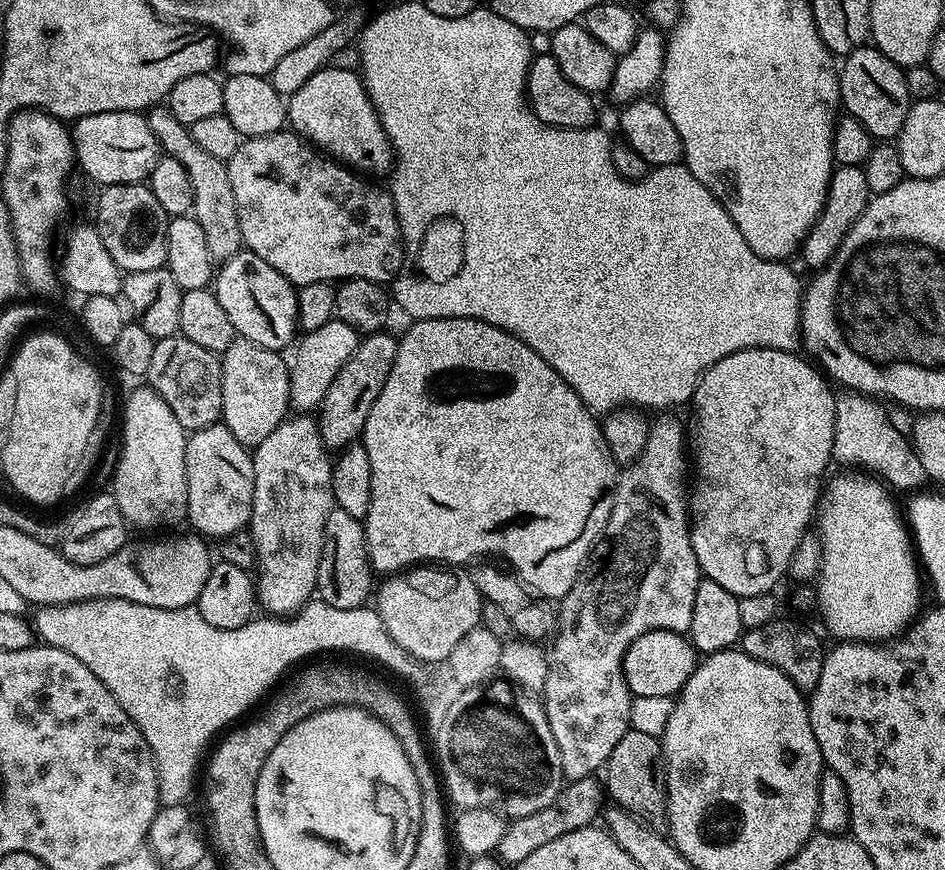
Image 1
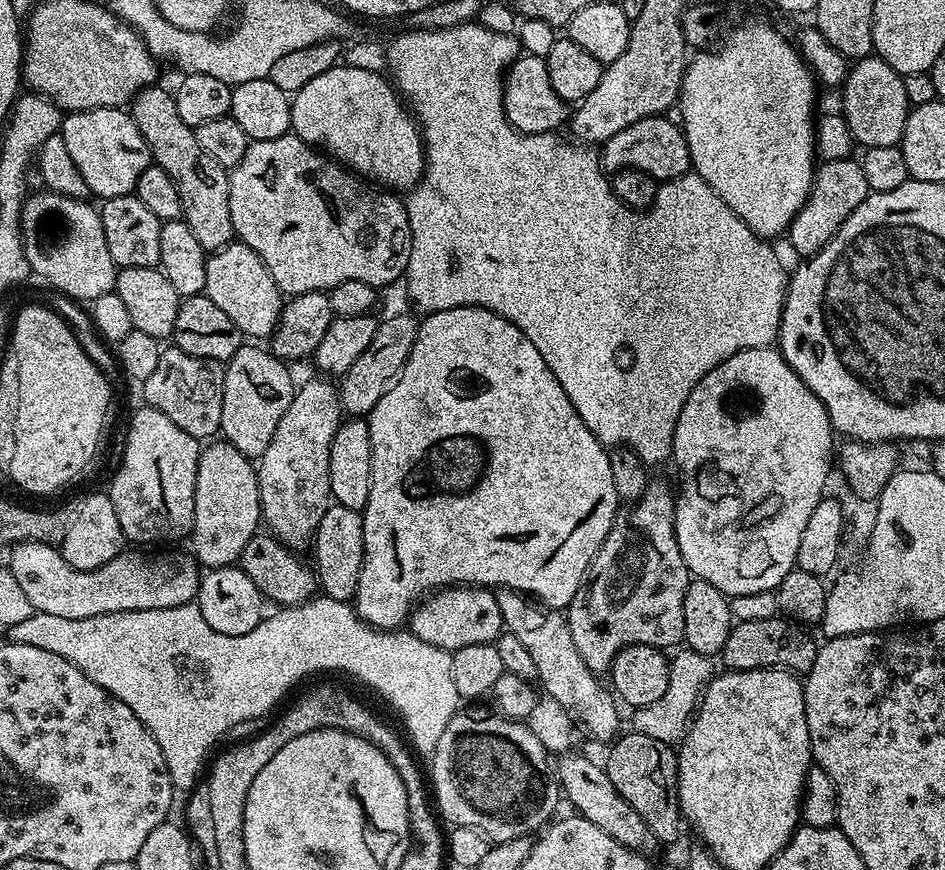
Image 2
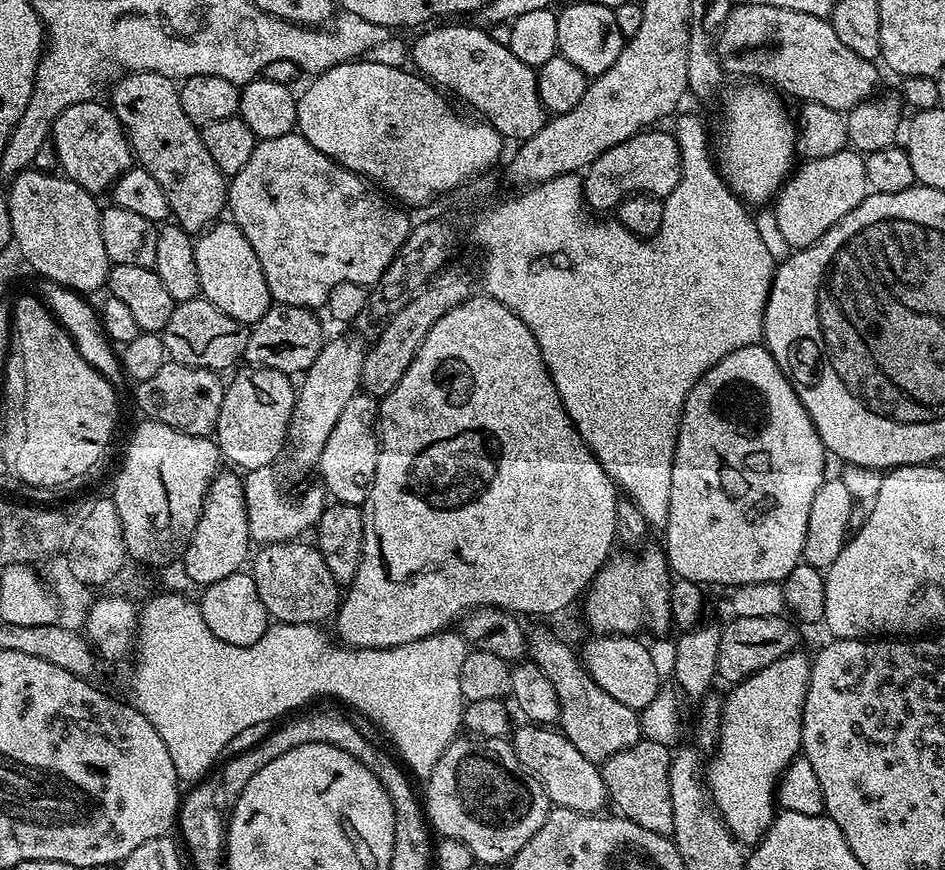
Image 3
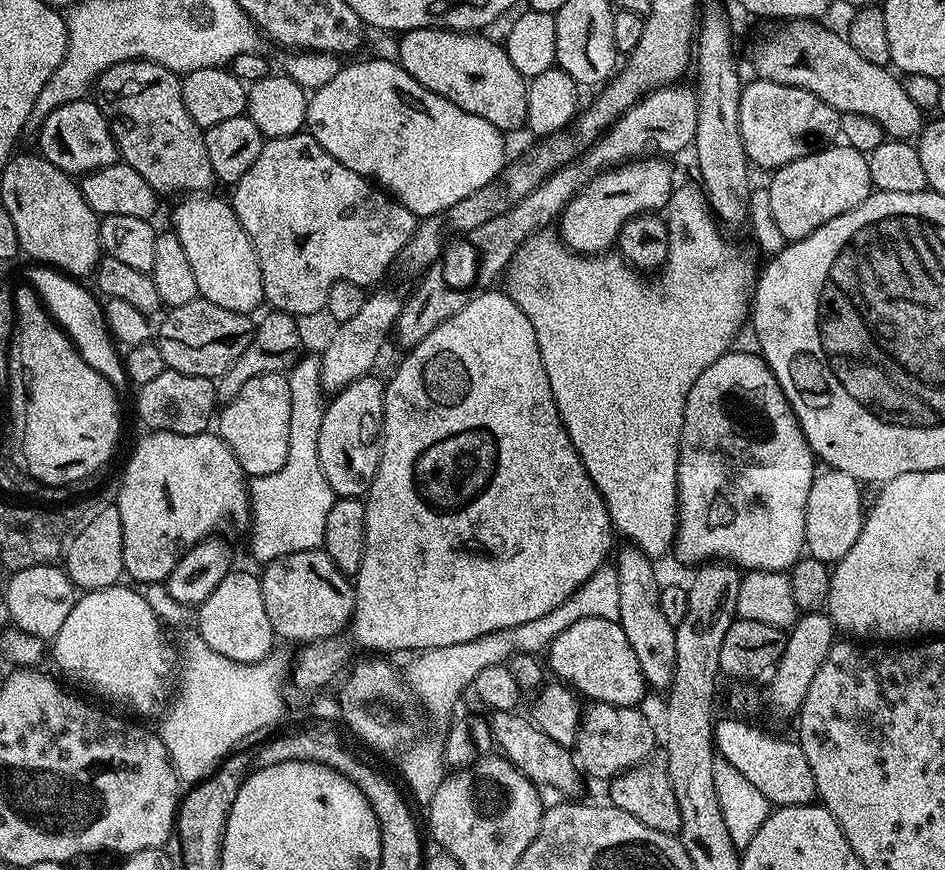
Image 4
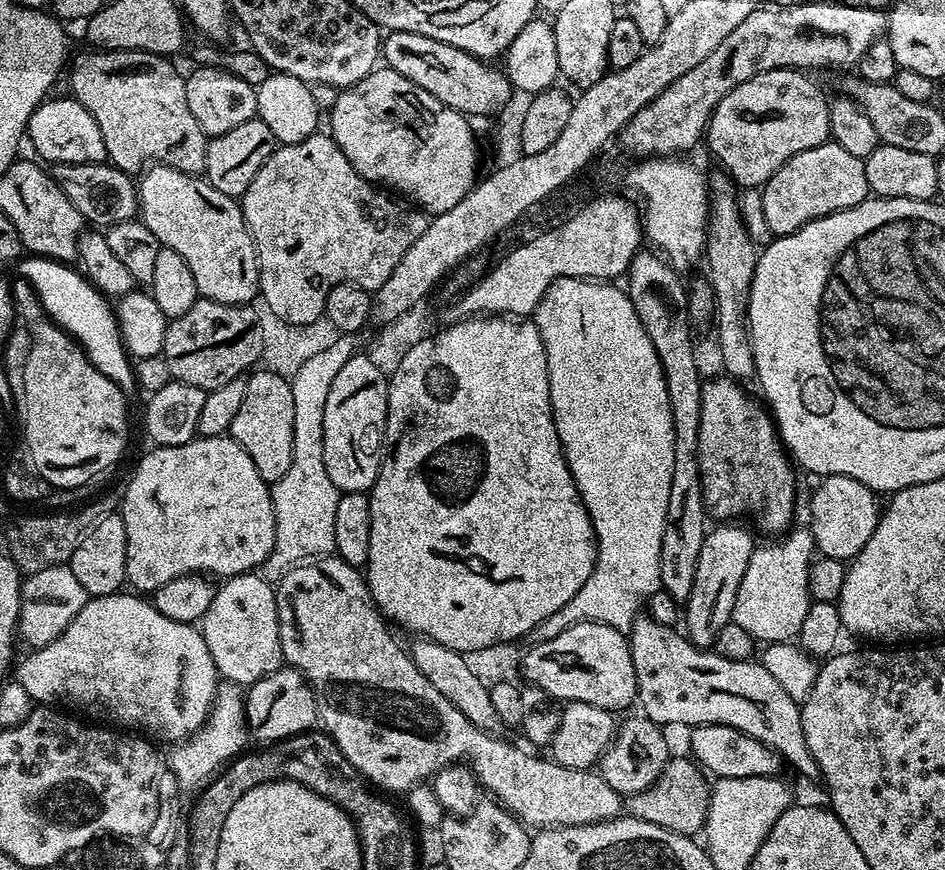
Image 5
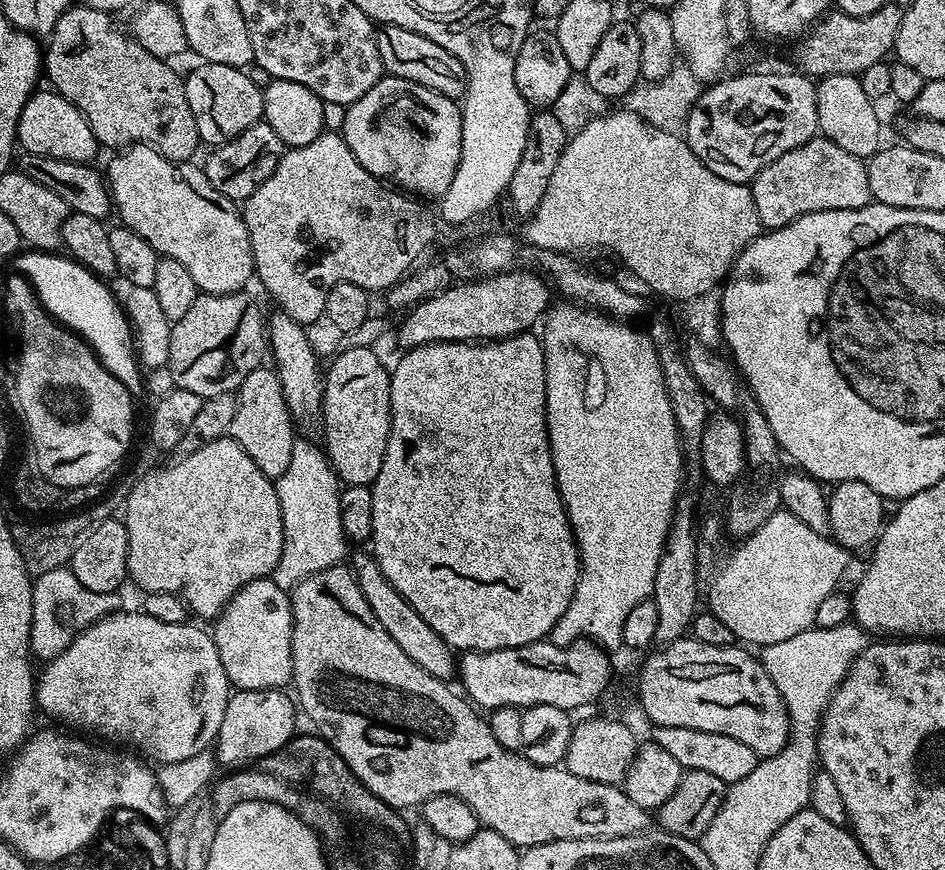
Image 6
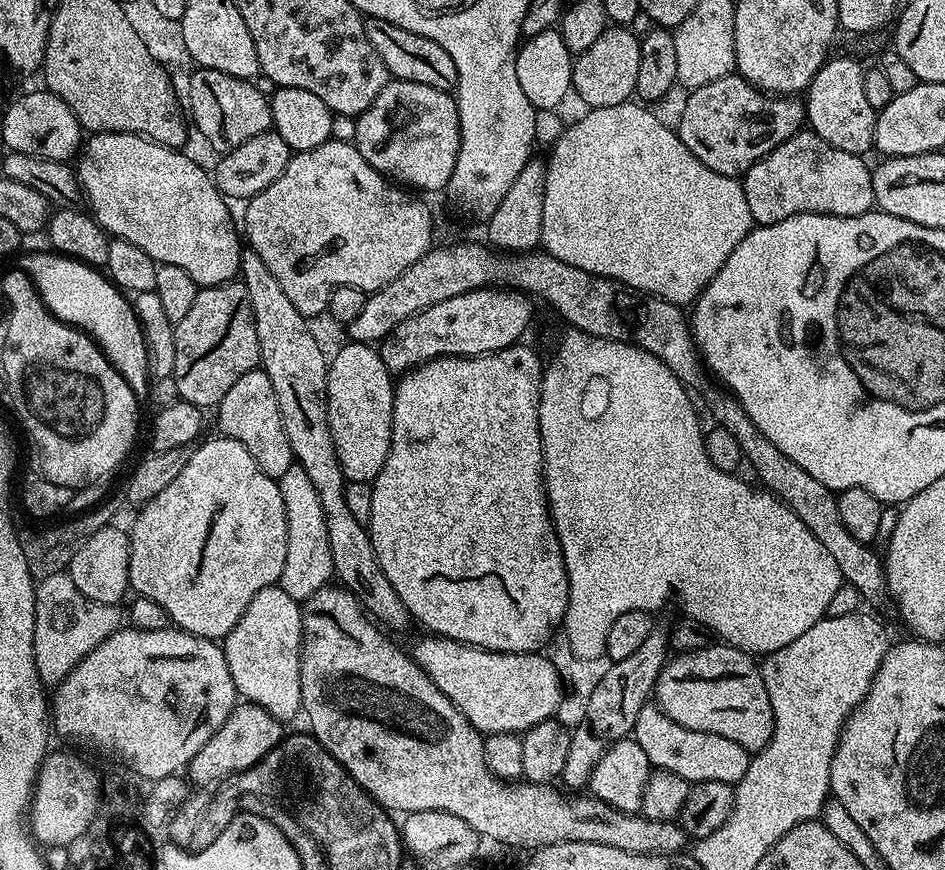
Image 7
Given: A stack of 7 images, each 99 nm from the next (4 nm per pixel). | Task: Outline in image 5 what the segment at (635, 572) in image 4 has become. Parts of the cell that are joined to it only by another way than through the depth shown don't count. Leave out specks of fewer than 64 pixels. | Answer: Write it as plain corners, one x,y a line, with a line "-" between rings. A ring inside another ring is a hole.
640,614
632,623
628,645
634,658
639,711
661,726
721,724
742,730
773,748
787,763
789,760
806,779
819,781
820,767
806,746
806,734
802,734
800,704
778,686
770,670
755,659
735,660
698,648
676,630
658,623
651,614

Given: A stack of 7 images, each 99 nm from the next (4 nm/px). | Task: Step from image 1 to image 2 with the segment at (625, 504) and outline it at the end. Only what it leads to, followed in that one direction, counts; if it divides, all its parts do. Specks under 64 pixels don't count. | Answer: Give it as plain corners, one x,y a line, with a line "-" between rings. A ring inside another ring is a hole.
649,483
640,500
629,508
632,509
621,511
612,523
610,534
606,534
598,554
588,567
588,575
584,577
578,594
574,594
566,609
566,619
578,654
595,674
607,673
616,655
632,644
679,645
684,638
682,598
686,598
690,573
686,562
682,562
682,550
678,550
674,534
676,502
673,489
664,484

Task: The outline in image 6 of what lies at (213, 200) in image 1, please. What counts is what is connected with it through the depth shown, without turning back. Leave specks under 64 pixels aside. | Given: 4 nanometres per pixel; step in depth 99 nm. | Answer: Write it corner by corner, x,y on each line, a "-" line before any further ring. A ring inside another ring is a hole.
83,2
67,8
46,40
46,80
84,115
97,145
123,150
133,144
148,144
167,160
191,161
202,141
194,114
190,114
190,102
186,102
184,80
170,70
165,59
148,53
127,31
119,32
112,20
109,13
88,8

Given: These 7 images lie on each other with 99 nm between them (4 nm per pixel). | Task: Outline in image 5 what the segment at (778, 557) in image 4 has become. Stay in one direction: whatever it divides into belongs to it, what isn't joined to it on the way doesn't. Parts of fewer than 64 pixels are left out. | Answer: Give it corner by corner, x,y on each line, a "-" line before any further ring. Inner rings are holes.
731,378
724,380
712,380
703,385
700,390
702,398
702,418
698,422
698,462
700,463
700,482
702,484
702,494
704,495
704,507
707,515
716,519
716,522
732,522
736,516
753,516
756,524
764,532
780,532
784,534
789,531
788,523
792,520
792,503
796,500
796,476
792,473
794,469
793,461
786,451
781,439
780,433
776,431
776,422
772,419
769,409
763,403
755,404
746,393
743,392
741,385

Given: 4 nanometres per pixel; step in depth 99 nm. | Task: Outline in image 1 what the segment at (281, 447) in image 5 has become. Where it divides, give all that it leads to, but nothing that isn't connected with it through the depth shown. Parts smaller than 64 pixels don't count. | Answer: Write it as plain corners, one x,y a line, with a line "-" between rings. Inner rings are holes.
243,338
233,339
232,345
222,353
222,423
242,442
245,448
255,448
279,426
290,412
289,365
285,357
271,352

